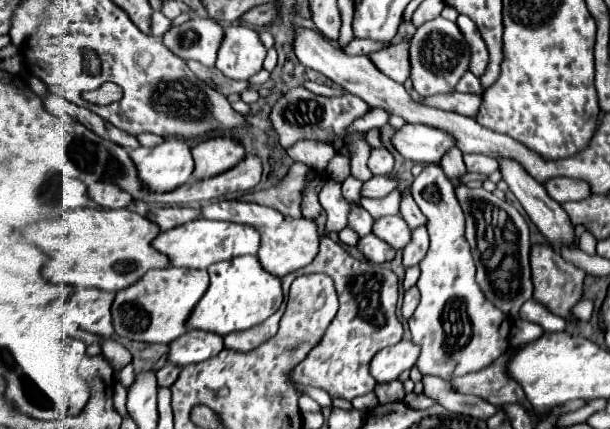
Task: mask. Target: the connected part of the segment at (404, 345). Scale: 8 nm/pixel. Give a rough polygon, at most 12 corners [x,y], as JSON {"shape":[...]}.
{"shape":[[401,341],[375,355],[369,371],[389,383],[415,365],[419,347]]}

